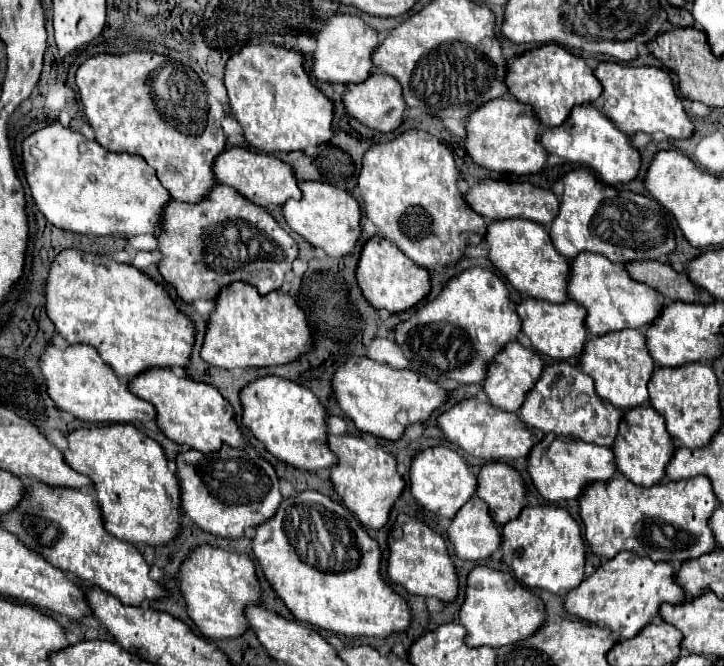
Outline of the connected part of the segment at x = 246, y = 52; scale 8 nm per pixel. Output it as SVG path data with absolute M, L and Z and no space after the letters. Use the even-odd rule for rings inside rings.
M246 45L238 53L230 55L224 69L224 85L228 91L230 111L234 119L242 125L246 143L258 151L302 151L308 145L320 145L332 137L332 103L310 83L310 77L304 71L304 57L296 51L288 51L276 45Z

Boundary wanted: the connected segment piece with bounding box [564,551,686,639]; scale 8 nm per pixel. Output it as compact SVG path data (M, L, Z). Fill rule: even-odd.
M622 551L586 577L578 589L568 591L564 609L578 619L610 629L618 639L630 639L658 615L662 603L678 605L684 599L686 593L674 583L674 567L670 563L654 563L630 551Z

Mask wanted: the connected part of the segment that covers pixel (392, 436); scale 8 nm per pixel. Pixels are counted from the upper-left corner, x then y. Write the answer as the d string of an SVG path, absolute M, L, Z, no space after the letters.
M350 357L332 377L332 395L352 423L370 435L396 441L408 423L422 423L446 401L446 391L412 369L394 369L368 357Z

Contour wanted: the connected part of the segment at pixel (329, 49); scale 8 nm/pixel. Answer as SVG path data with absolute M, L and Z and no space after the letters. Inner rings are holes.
M332 15L320 21L320 29L312 35L316 41L316 51L312 55L310 73L328 83L360 83L372 73L370 55L378 47L378 33L370 29L358 15Z

